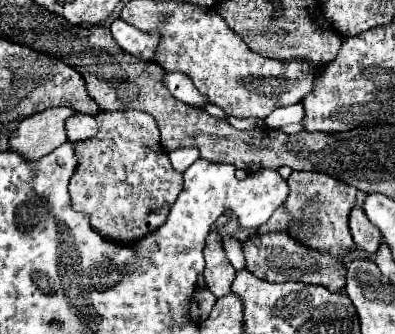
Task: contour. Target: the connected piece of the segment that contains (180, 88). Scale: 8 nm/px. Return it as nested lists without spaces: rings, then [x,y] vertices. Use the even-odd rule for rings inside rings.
[[[166,72],[164,74],[164,86],[174,94],[174,98],[178,98],[180,102],[186,102],[190,106],[204,106],[208,104],[208,100],[204,100],[204,96],[200,92],[196,92],[192,80],[182,74],[182,72]]]

